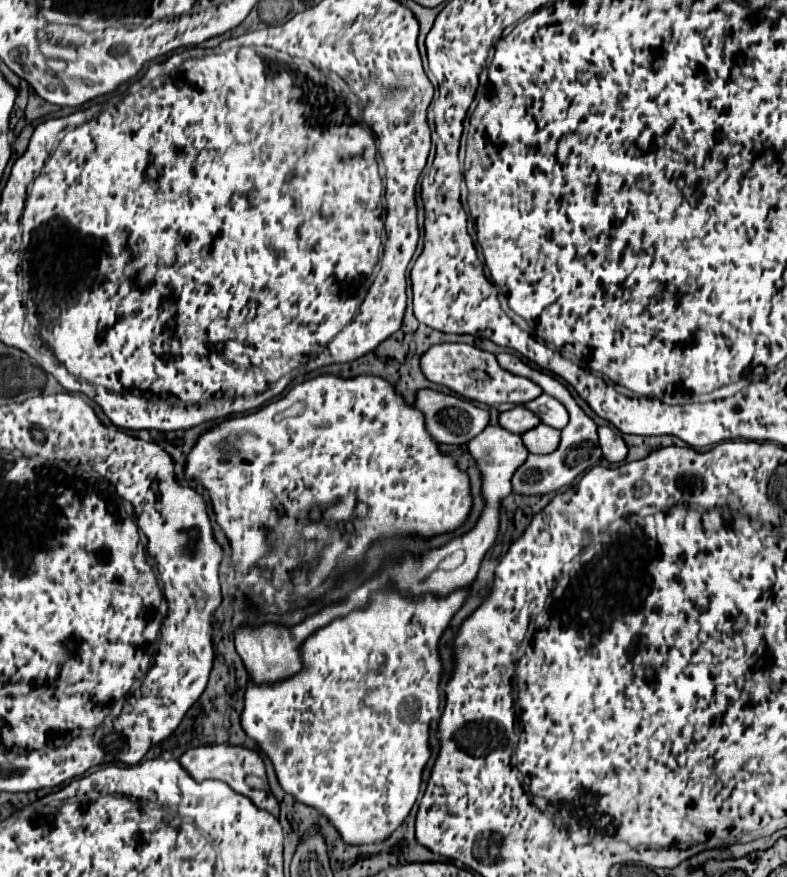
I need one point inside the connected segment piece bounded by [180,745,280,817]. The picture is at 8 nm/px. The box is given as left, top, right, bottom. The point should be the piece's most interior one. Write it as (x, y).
(243, 769)

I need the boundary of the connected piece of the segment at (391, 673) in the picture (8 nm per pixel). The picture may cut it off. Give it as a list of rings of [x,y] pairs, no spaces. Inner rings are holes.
[[[386,589],[378,591],[372,595],[372,601],[368,609],[358,609],[352,611],[344,619],[336,619],[330,625],[322,627],[316,631],[312,637],[306,639],[302,645],[302,659],[304,659],[304,669],[294,675],[288,681],[280,681],[276,685],[254,685],[252,681],[248,683],[246,697],[244,697],[244,711],[242,711],[242,729],[246,731],[248,737],[252,737],[260,749],[270,757],[274,763],[278,781],[282,789],[290,795],[294,795],[298,801],[314,807],[320,815],[326,815],[330,823],[340,831],[342,839],[350,845],[364,845],[364,843],[376,843],[386,839],[410,813],[418,793],[420,793],[420,781],[422,781],[422,769],[430,757],[428,749],[428,725],[435,716],[440,716],[439,705],[442,692],[438,692],[443,673],[443,664],[438,651],[438,639],[442,637],[444,629],[448,627],[452,615],[460,609],[468,595],[468,589],[460,589],[450,593],[448,597],[402,597],[400,593]],[[368,673],[374,673],[372,677],[366,677]]]

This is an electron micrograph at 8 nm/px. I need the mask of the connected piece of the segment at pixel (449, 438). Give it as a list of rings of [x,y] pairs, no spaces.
[[[432,389],[418,391],[414,405],[424,413],[428,433],[438,443],[446,443],[446,445],[466,445],[478,433],[482,433],[482,429],[486,429],[486,425],[490,423],[490,413],[486,409],[478,407],[476,403],[460,399],[456,395],[446,395],[446,393],[440,393],[440,391],[432,391]]]

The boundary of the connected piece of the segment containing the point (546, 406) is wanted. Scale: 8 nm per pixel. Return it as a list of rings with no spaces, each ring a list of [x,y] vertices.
[[[542,393],[536,401],[526,403],[524,407],[532,409],[532,413],[536,413],[542,419],[542,423],[546,423],[546,425],[550,425],[554,429],[564,429],[568,425],[566,407],[560,401],[556,401],[554,397],[546,395],[546,393]]]

